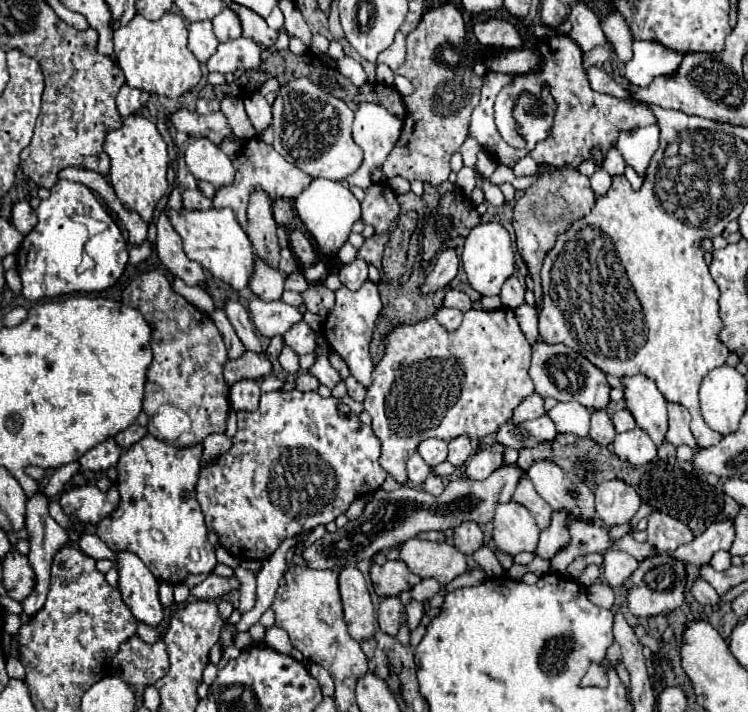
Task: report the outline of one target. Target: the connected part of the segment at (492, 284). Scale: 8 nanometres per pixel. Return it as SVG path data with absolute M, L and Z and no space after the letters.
M481 222L465 238L463 268L469 276L469 284L483 296L499 294L503 282L513 274L513 248L509 232L499 222Z

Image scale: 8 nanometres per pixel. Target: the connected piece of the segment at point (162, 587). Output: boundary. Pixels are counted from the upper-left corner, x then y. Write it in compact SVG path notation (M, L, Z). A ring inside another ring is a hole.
M161 582L159 584L159 600L163 606L171 606L173 604L173 586L169 582Z

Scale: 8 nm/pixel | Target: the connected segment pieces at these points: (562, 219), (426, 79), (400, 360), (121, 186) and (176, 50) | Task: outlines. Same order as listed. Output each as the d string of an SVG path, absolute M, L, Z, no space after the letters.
M565 166L555 170L553 174L543 174L527 192L517 200L513 208L513 228L517 236L517 250L523 256L525 264L529 266L529 274L535 282L535 306L541 304L541 284L539 284L539 270L543 264L545 254L555 246L559 234L571 228L571 224L585 214L591 212L595 206L595 194L589 186L589 178L579 174L577 170Z
M451 4L437 6L429 12L425 12L419 26L407 36L407 58L405 58L403 66L397 70L397 74L403 74L415 86L415 92L409 96L403 96L403 102L405 102L405 108L409 114L403 120L403 130L401 130L401 136L399 136L395 148L383 162L383 172L387 174L387 178L403 176L407 180L421 180L421 182L429 182L433 186L439 186L441 182L445 182L449 178L449 174L451 174L449 158L453 152L459 150L459 146L463 144L463 140L469 134L471 112L479 104L479 90L481 90L483 80L473 72L473 68L469 68L469 66L451 68L443 62L439 62L435 56L441 46L459 44L463 38L465 38L465 22L463 22L461 10Z
M511 308L465 312L461 326L453 332L445 330L435 318L421 320L417 324L397 324L383 336L385 354L373 370L373 384L367 388L365 410L373 418L375 436L381 440L381 466L399 482L407 482L405 462L415 454L415 448L425 438L453 440L457 436L469 436L473 442L495 434L505 424L513 410L535 392L529 378L531 344L523 336L515 312Z
M141 114L123 118L123 126L107 134L105 150L111 158L111 186L115 188L117 198L127 210L137 212L147 224L151 224L155 206L169 188L167 144L163 136L159 134L155 122L149 118L143 118Z
M167 12L161 20L151 22L137 14L127 26L115 30L113 34L115 54L119 68L123 70L127 84L151 94L161 94L167 98L179 98L187 90L195 88L201 80L201 68L193 52L187 48L187 28L185 20L177 12Z

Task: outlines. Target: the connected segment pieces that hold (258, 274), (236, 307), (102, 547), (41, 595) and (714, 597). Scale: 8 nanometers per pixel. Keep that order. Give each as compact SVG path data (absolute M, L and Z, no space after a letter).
M257 260L255 274L249 282L249 288L261 300L273 302L273 300L279 300L279 296L283 294L283 282L285 282L285 276L279 270L271 270L271 266Z
M227 300L227 306L225 306L225 314L229 318L229 322L233 324L237 336L241 338L241 342L245 344L245 348L249 352L257 352L257 354L263 354L263 348L261 348L261 340L255 332L255 326L249 318L249 312L245 310L243 304L239 304L237 300Z
M83 532L83 534L79 536L79 540L77 540L77 546L79 546L87 556L91 556L91 558L95 558L95 560L99 560L99 558L109 558L109 560L115 562L115 552L113 552L97 534L87 534L87 532Z
M35 494L33 498L27 500L27 516L25 516L25 524L27 524L25 528L27 528L27 532L29 532L29 554L27 554L27 558L29 558L29 564L33 566L33 570L35 570L35 588L33 588L33 592L21 602L23 612L25 612L27 616L31 616L31 614L35 614L35 610L41 610L41 608L43 608L43 602L45 602L47 590L49 590L51 558L55 556L55 552L57 552L59 548L63 548L63 546L69 542L67 530L61 528L61 526L49 516L47 504L49 504L49 500L47 500L43 494Z
M697 580L697 582L693 584L691 592L693 592L693 596L697 598L697 602L699 602L701 606L705 606L705 604L715 606L715 604L719 604L719 600L721 600L719 594L713 590L713 586L711 586L709 582L705 582L705 580Z

